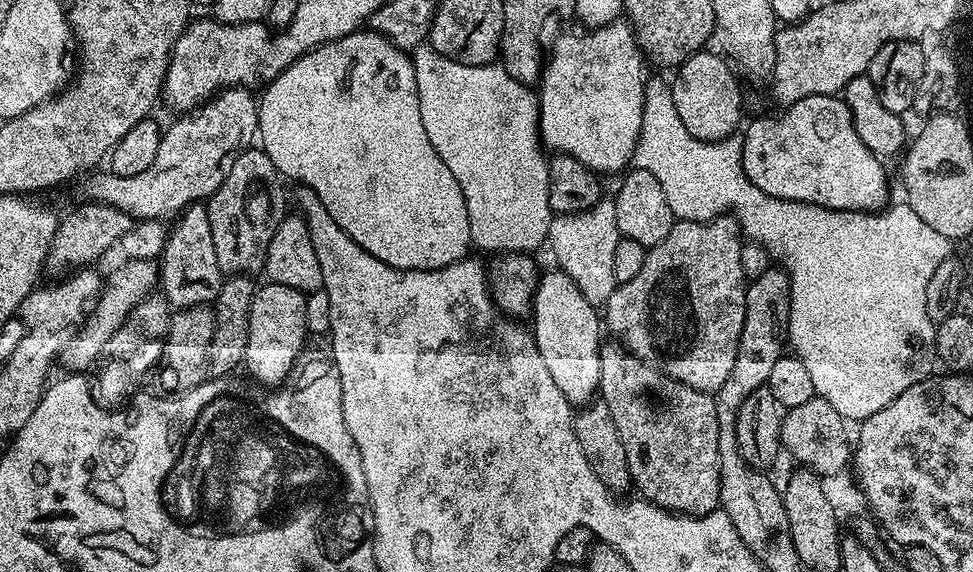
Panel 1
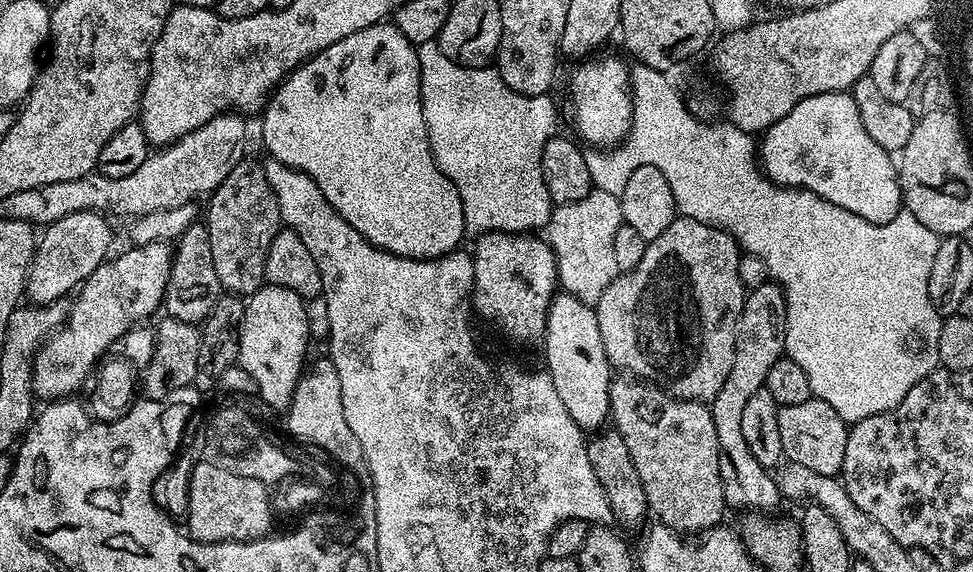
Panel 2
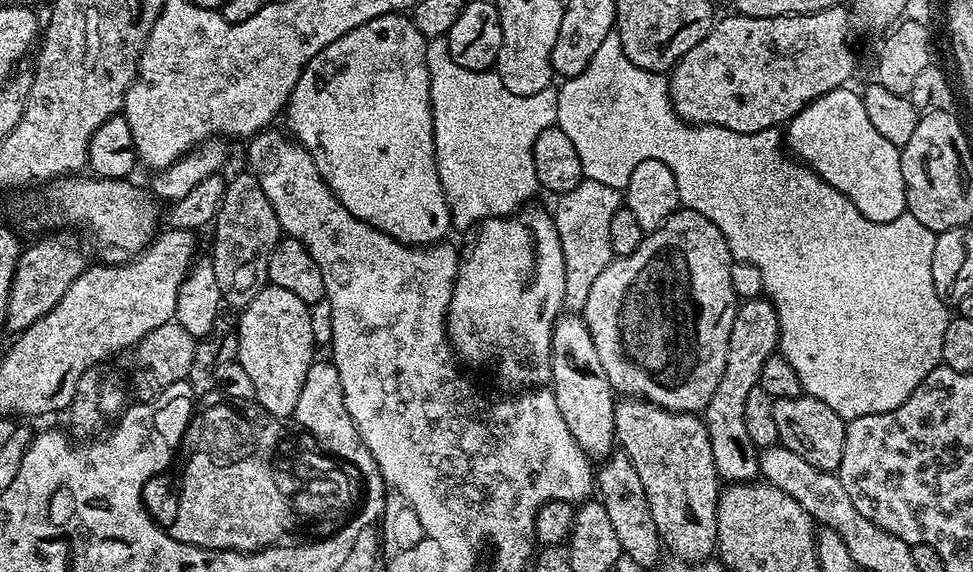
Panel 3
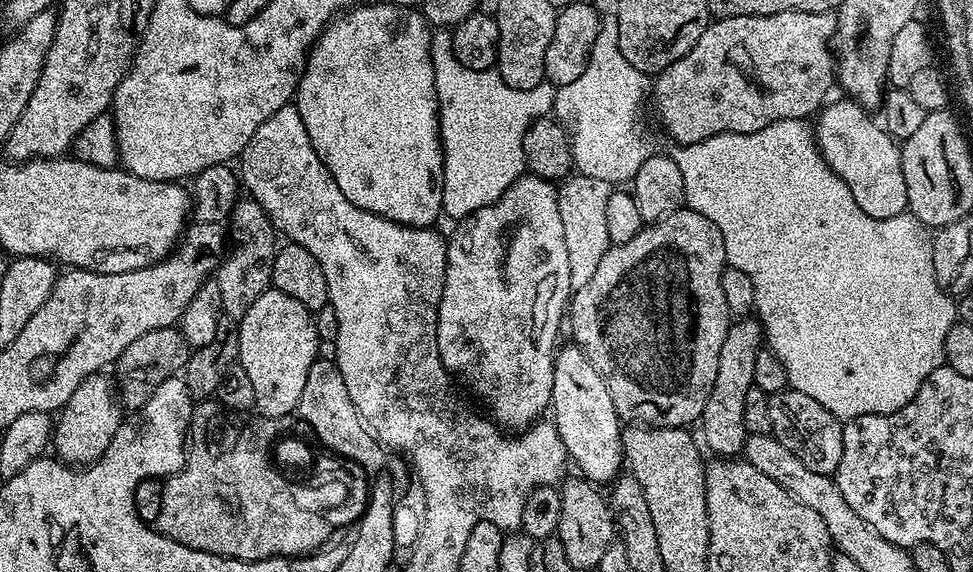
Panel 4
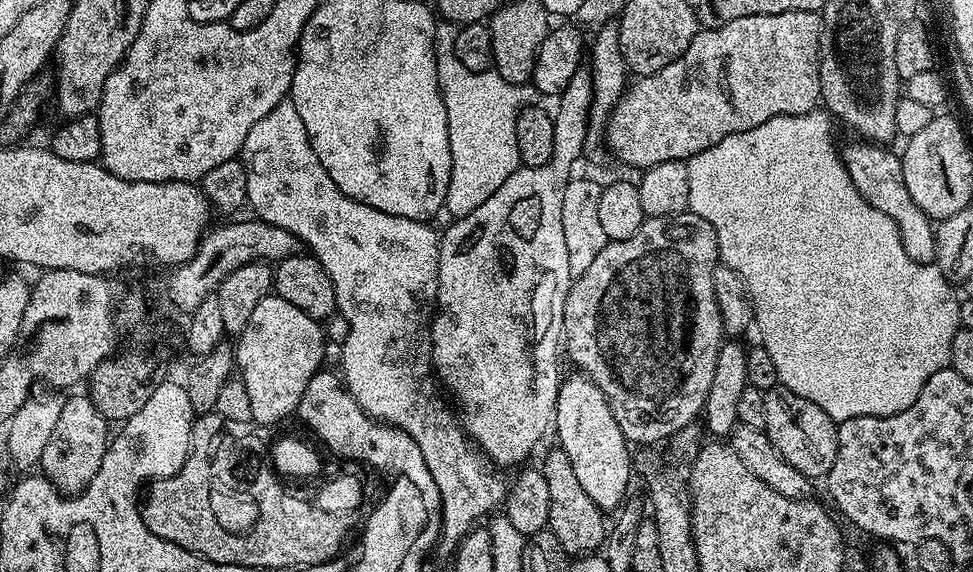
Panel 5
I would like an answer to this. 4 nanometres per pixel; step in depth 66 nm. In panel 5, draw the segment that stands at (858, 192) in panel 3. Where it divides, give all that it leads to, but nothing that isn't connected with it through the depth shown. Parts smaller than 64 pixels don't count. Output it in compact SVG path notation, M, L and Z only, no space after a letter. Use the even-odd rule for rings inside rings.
M860 142L864 144L843 145L842 159L844 169L850 174L854 186L864 197L882 214L889 216L900 227L900 237L904 243L904 249L912 260L923 261L924 244L935 245L936 233L933 221L928 219L925 212L910 198L910 190L906 190L906 182L902 178L900 169L900 156L897 153L887 152L872 142Z

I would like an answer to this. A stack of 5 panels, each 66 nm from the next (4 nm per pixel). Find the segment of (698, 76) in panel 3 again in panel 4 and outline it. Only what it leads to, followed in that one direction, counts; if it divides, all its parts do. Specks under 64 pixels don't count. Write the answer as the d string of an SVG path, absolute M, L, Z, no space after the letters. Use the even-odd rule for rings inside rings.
M832 12L713 19L689 52L655 77L651 103L656 103L656 112L669 138L677 140L675 143L680 146L697 144L723 132L750 134L779 120L807 121L824 107L828 91L834 88L836 62L832 35L835 33L836 17Z

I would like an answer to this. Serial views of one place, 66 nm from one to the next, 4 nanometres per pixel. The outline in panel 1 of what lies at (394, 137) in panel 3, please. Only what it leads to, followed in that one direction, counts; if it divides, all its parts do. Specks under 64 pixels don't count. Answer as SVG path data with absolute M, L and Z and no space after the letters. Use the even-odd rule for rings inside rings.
M361 30L351 32L349 36L343 36L341 40L332 40L329 44L319 44L316 48L311 48L306 55L298 58L281 76L271 80L259 93L258 122L260 123L259 147L264 149L270 162L274 162L276 171L281 177L288 179L289 176L290 179L297 180L295 182L297 185L314 190L322 206L326 206L326 214L330 214L330 218L334 218L334 222L342 230L346 230L348 237L358 246L362 246L362 250L374 254L374 258L403 272L409 272L410 270L438 270L465 259L469 255L468 248L471 249L473 243L462 186L458 186L458 181L454 178L454 174L450 174L446 162L438 158L438 150L430 146L430 138L426 138L411 55L405 49L393 46L388 37L379 36L377 32L371 30Z

